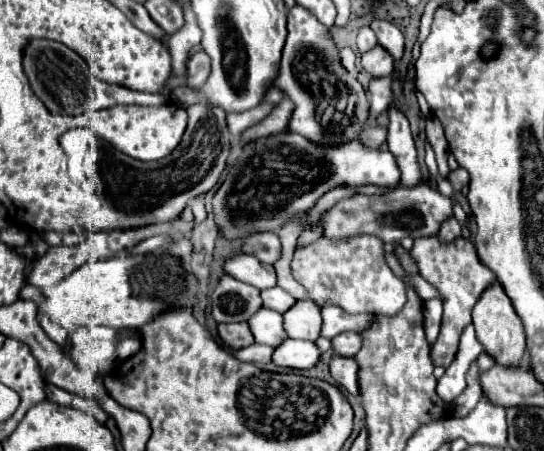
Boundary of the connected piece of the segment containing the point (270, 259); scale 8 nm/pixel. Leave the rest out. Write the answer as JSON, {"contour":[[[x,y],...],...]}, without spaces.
{"contour":[[[254,233],[244,239],[242,251],[254,255],[266,265],[274,265],[282,253],[282,247],[276,233]]]}

